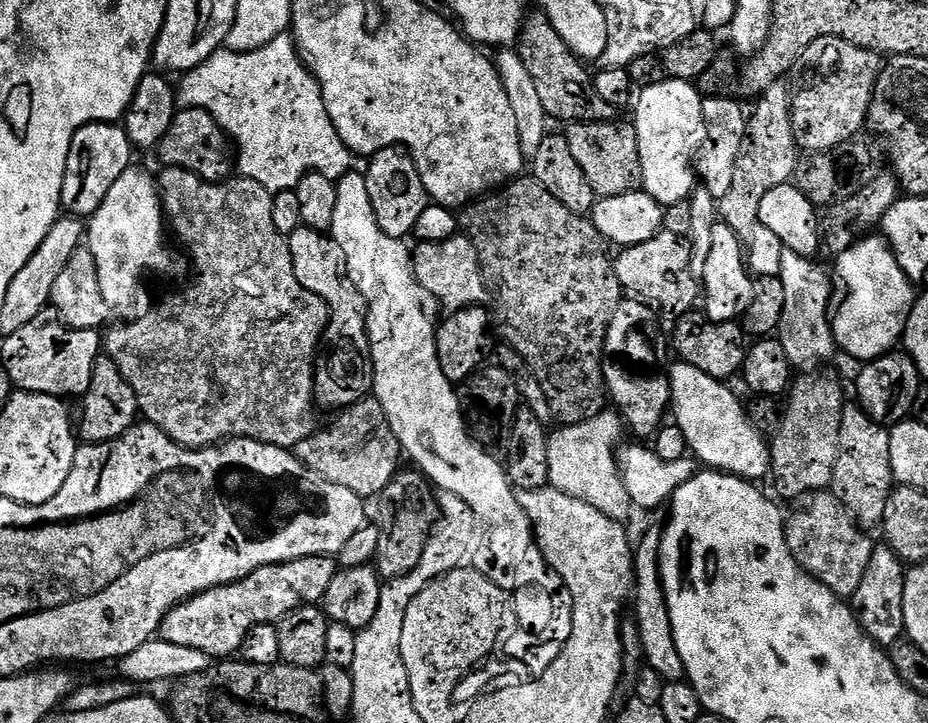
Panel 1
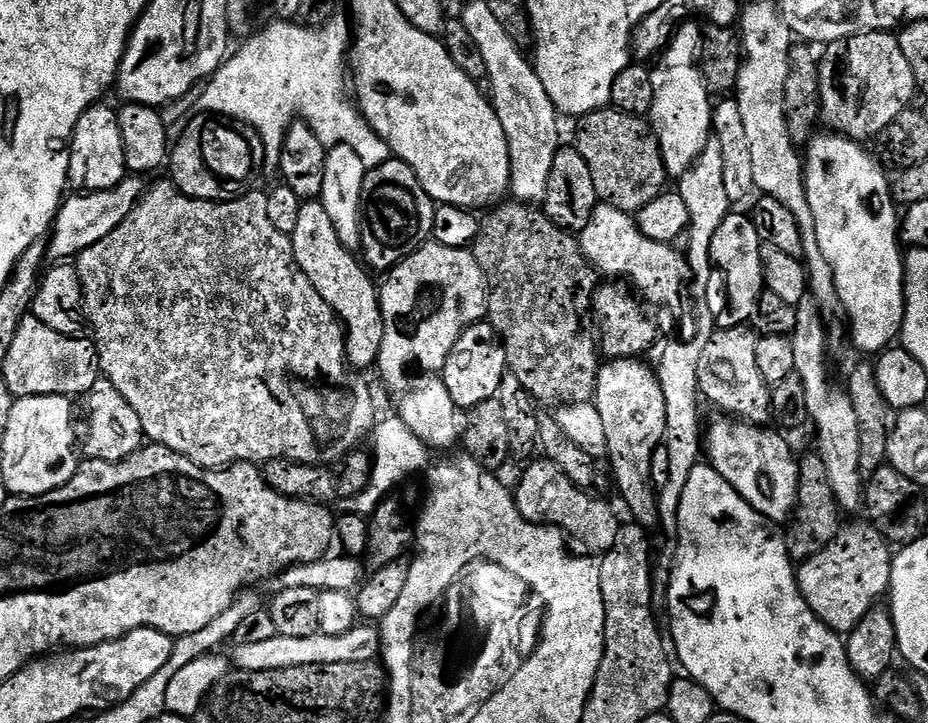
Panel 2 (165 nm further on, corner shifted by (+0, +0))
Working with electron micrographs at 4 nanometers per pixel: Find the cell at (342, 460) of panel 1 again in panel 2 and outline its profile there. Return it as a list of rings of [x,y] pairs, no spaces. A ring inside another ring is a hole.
[[[353,450],[343,460],[331,465],[300,464],[297,460],[274,458],[262,465],[264,481],[278,494],[289,496],[292,500],[311,500],[313,504],[332,506],[332,503],[343,502],[358,495],[367,486],[371,476],[372,459],[366,451]]]

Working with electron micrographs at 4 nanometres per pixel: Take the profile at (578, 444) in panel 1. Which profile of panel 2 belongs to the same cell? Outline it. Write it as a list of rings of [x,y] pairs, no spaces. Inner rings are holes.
[[[533,459],[525,468],[528,469],[525,470],[520,485],[514,488],[517,508],[524,515],[525,520],[536,524],[547,522],[549,525],[556,525],[565,537],[571,538],[573,541],[576,539],[584,547],[581,549],[588,554],[603,554],[610,550],[610,546],[614,546],[614,538],[618,534],[622,520],[621,517],[616,517],[615,510],[606,501],[591,496],[593,494],[591,491],[577,488],[572,484],[570,478],[559,469],[558,465],[552,464],[548,459]]]

